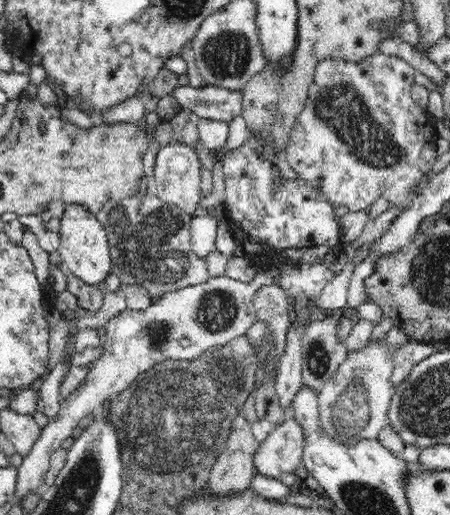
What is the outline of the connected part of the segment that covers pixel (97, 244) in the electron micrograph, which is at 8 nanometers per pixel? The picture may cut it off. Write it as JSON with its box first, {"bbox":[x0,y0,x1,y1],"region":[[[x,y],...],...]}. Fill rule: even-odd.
{"bbox":[59,204,111,286],"region":[[[65,204],[61,220],[59,253],[62,256],[64,271],[72,273],[88,286],[98,286],[111,273],[111,248],[107,241],[107,231],[100,224],[97,215],[84,210],[79,204]]]}

